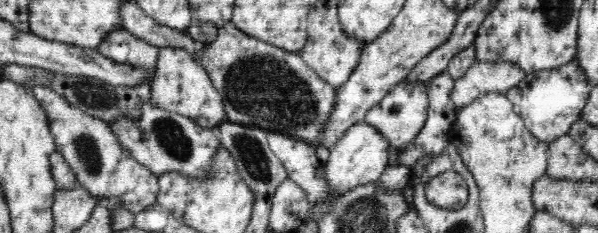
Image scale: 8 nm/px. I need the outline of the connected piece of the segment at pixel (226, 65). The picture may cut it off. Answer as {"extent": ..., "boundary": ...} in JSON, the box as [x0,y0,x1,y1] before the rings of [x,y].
{"extent":[196,20,336,146],"boundary":[[[230,20],[217,31],[217,37],[212,43],[202,47],[202,51],[196,55],[196,61],[208,73],[214,88],[218,90],[227,121],[255,126],[267,132],[297,138],[316,146],[320,144],[322,127],[328,121],[336,103],[336,90],[307,65],[299,52],[289,52],[250,37],[236,28]]]}

